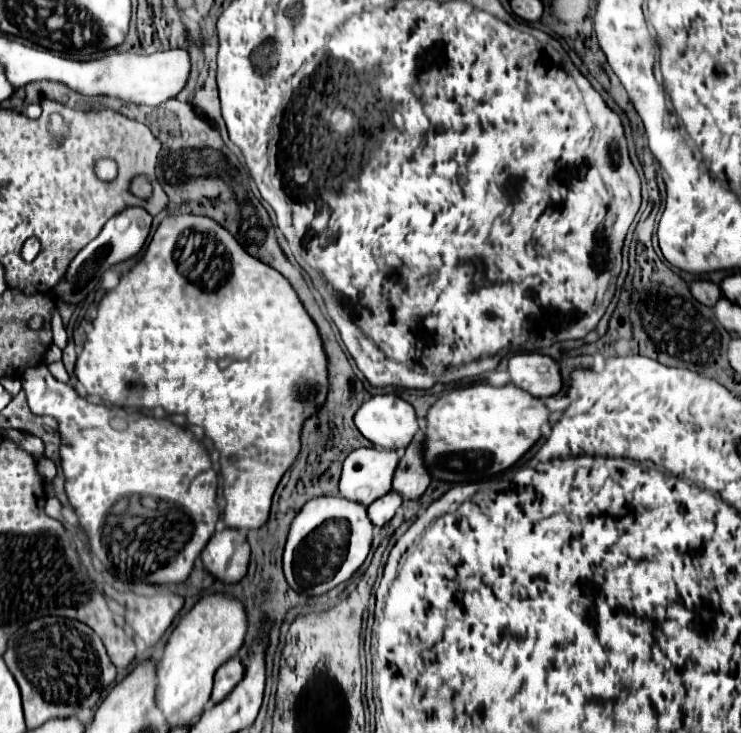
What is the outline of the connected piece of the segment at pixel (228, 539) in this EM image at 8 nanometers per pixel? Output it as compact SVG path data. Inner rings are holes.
M225 527L223 531L217 531L207 547L201 553L203 567L215 575L221 581L235 583L239 581L249 563L249 543L245 531L235 531L231 527Z

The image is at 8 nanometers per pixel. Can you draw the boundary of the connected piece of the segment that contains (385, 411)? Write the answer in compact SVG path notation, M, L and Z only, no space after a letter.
M393 393L375 395L369 401L365 401L355 415L355 425L365 439L369 439L375 447L383 447L383 449L401 449L401 447L405 449L417 433L417 417L413 407Z

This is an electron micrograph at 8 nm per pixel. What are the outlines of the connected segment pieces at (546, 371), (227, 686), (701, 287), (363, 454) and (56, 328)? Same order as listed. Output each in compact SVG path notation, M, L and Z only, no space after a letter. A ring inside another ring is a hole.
M519 353L509 359L511 381L537 397L551 397L563 389L559 363L541 353Z
M231 657L227 663L223 663L223 667L219 667L215 673L215 685L213 685L211 701L213 703L223 701L233 691L233 687L243 679L243 675L245 675L245 667L243 667L241 659Z
M695 281L691 285L691 293L695 299L699 299L699 303L703 303L707 307L713 307L723 297L721 287L711 281Z
M375 447L355 449L343 463L341 495L361 505L371 505L375 499L391 491L391 481L399 457L395 451L379 451Z
M57 307L53 309L53 343L59 349L65 349L65 345L67 345L67 333L65 333L65 327L63 327L63 321L61 321Z

